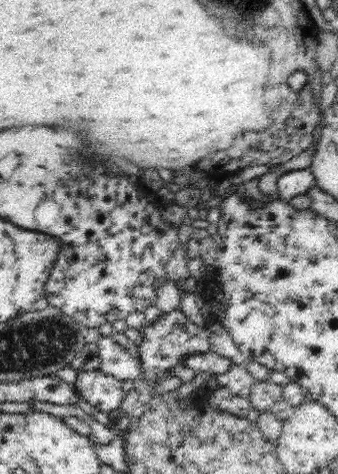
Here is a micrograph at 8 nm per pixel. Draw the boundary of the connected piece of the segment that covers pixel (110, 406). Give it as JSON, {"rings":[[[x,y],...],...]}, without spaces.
{"rings":[[[101,369],[77,371],[76,394],[99,412],[116,415],[126,393],[121,387],[121,379],[105,374]]]}

